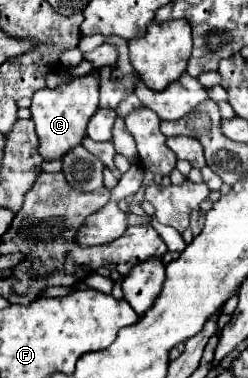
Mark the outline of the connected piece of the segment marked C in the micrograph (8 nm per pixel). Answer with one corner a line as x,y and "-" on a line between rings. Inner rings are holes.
91,71
83,77
73,77
67,83
61,83
61,87
55,89
41,89
33,95
31,105
31,119
35,121
37,137
41,141
39,151
45,161
61,159
71,147
79,145
85,137
87,123
91,115
99,107
99,71

